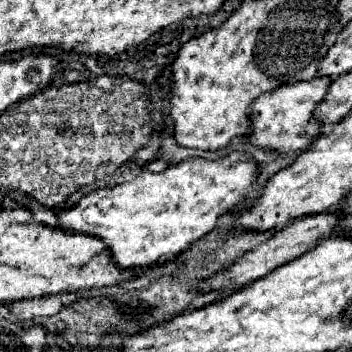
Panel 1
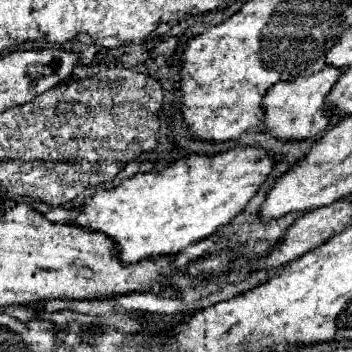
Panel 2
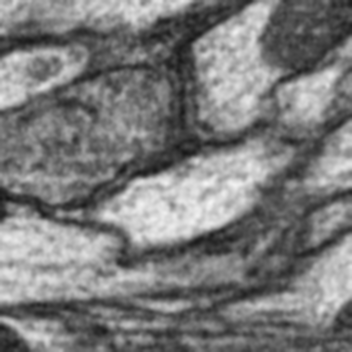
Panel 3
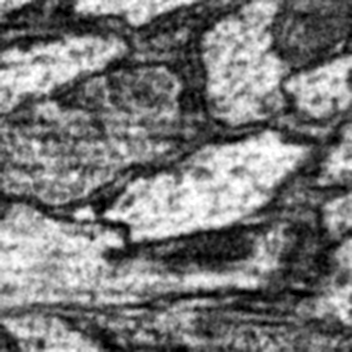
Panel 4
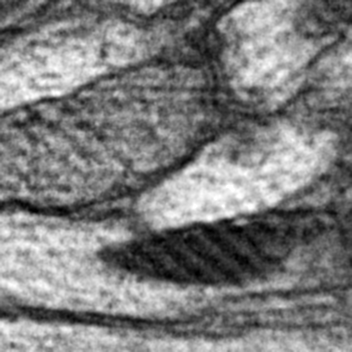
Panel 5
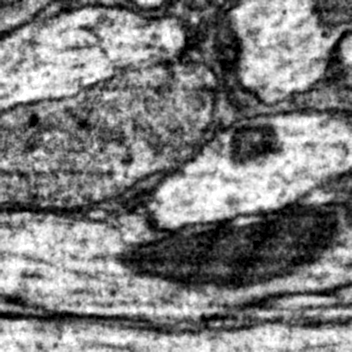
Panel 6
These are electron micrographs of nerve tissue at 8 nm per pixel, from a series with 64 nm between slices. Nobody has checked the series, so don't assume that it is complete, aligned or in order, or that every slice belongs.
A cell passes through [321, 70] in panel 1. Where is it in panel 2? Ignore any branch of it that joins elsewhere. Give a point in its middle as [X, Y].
[351, 47]

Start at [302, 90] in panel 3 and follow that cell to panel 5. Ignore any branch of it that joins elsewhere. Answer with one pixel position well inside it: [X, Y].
[349, 69]

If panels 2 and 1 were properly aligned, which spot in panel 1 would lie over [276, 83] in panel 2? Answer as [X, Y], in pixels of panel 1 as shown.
[276, 83]

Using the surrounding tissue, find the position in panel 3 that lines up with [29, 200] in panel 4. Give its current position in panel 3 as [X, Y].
[29, 200]

